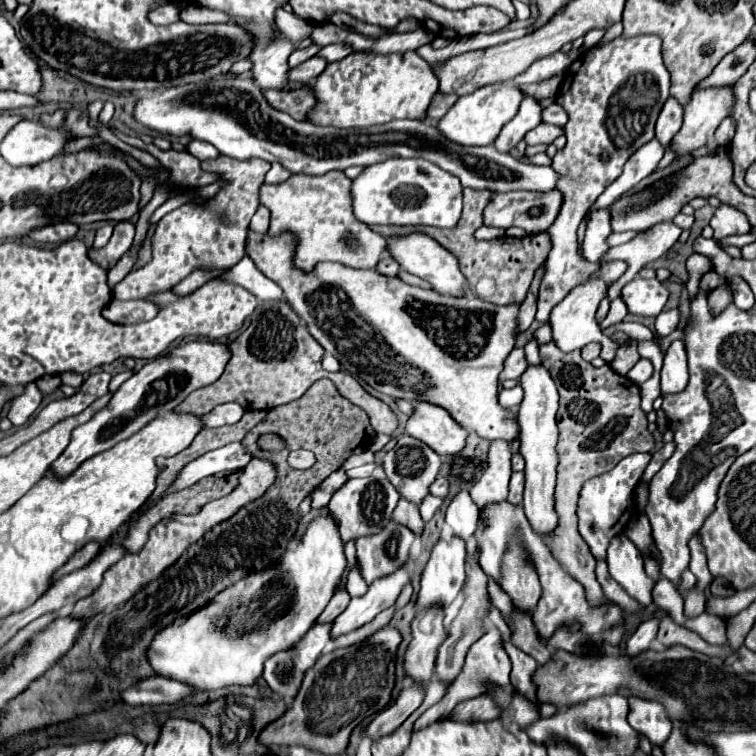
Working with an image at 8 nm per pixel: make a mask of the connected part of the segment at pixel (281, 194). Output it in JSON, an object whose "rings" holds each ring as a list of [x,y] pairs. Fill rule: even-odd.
{"rings":[[[331,171],[319,177],[291,175],[285,183],[261,187],[261,203],[271,211],[269,235],[295,235],[297,247],[293,265],[303,273],[311,273],[321,261],[341,263],[351,269],[375,269],[381,255],[387,251],[385,237],[353,215],[349,185],[351,179],[347,179],[343,171]]]}

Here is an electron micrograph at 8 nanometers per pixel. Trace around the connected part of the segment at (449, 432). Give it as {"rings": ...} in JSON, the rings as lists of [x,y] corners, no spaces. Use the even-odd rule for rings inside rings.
{"rings":[[[415,403],[405,431],[423,441],[437,455],[457,455],[463,451],[469,435],[465,429],[459,429],[455,421],[451,421],[451,415],[445,409],[427,403]]]}

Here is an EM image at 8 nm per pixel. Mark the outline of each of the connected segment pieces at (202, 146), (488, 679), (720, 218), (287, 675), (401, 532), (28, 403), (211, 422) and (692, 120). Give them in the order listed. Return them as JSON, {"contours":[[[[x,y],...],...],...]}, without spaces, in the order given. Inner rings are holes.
{"contours":[[[[191,141],[189,145],[187,145],[187,151],[191,153],[191,155],[195,155],[197,159],[215,159],[215,157],[219,157],[221,153],[213,147],[213,145],[207,145],[207,141]]],[[[491,627],[485,637],[481,637],[475,645],[471,645],[469,653],[467,653],[467,659],[465,659],[465,667],[461,671],[461,675],[453,681],[453,685],[449,687],[447,695],[433,707],[429,707],[421,717],[417,717],[417,721],[413,723],[413,731],[415,729],[421,729],[423,725],[431,725],[435,723],[437,719],[441,717],[447,717],[453,707],[465,699],[473,699],[473,697],[479,697],[479,695],[485,695],[489,687],[503,687],[503,689],[509,689],[511,687],[511,681],[509,681],[509,671],[511,671],[511,661],[503,649],[503,637],[499,633],[499,629]]],[[[721,205],[713,219],[711,219],[711,227],[713,227],[713,239],[719,241],[719,239],[725,239],[729,235],[739,235],[739,233],[749,233],[751,231],[751,225],[747,221],[747,217],[731,207],[731,205]]],[[[315,623],[299,641],[299,645],[287,651],[279,651],[267,659],[263,679],[275,695],[283,697],[285,701],[291,701],[297,695],[305,671],[315,665],[315,661],[331,641],[329,627],[331,623]]],[[[393,521],[387,523],[387,529],[375,535],[359,537],[355,541],[355,549],[359,571],[365,583],[371,585],[375,579],[387,577],[403,567],[409,559],[413,539],[415,535],[411,531],[403,529],[403,525],[395,525]]],[[[35,383],[27,385],[25,393],[15,397],[15,401],[11,401],[11,409],[9,409],[9,415],[7,415],[9,421],[15,427],[27,423],[27,419],[33,415],[33,411],[39,407],[39,403],[41,403],[41,393],[39,393],[37,385]]],[[[225,403],[215,407],[211,413],[203,417],[205,427],[221,427],[221,425],[233,425],[243,417],[245,409],[239,403]]],[[[733,85],[697,89],[691,103],[685,107],[685,119],[681,131],[673,139],[677,155],[687,155],[693,149],[707,145],[719,123],[731,115],[735,105]]]]}

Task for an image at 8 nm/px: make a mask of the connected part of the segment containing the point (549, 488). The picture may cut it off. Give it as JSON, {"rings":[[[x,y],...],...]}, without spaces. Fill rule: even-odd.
{"rings":[[[529,365],[525,373],[519,377],[519,385],[525,391],[525,397],[519,405],[517,421],[521,427],[521,447],[519,453],[525,459],[525,493],[523,493],[523,511],[533,531],[541,537],[547,537],[557,527],[555,513],[555,467],[557,467],[557,405],[559,395],[557,387],[543,365]]]}

